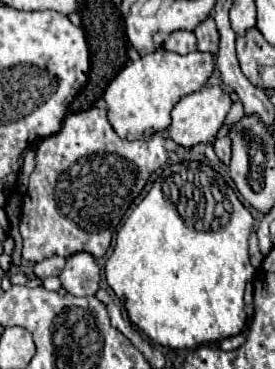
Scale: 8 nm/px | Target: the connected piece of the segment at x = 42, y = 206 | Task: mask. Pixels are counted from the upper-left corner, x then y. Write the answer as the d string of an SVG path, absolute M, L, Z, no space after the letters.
M89 108L65 118L61 130L43 138L37 148L37 166L29 176L29 188L23 198L23 216L19 232L23 236L23 260L37 264L49 256L73 256L77 252L89 252L93 258L105 256L111 246L113 230L121 222L127 208L145 188L149 176L167 162L165 140L161 134L153 134L145 140L127 142L121 140L111 126L105 126L107 110Z

